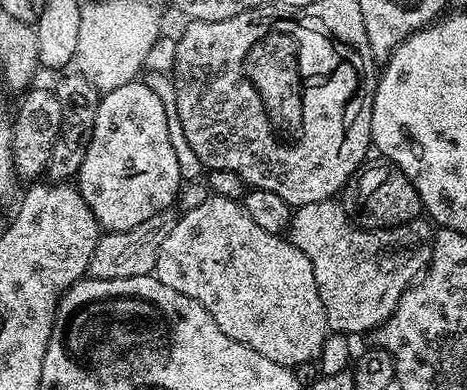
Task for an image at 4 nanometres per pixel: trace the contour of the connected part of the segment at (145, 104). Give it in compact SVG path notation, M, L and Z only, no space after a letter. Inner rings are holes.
M136 80L101 94L101 103L95 112L95 132L91 132L91 144L87 144L87 156L83 156L75 185L105 232L135 228L143 224L143 220L151 220L151 216L170 209L178 201L183 181L168 135L167 112L145 80Z

